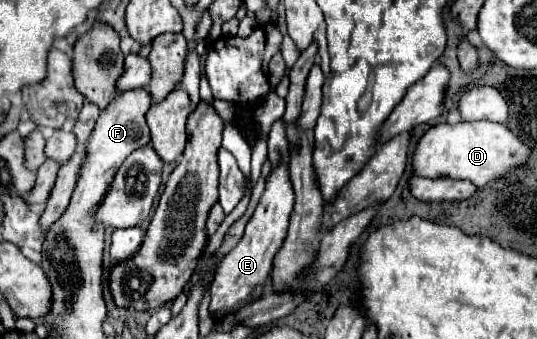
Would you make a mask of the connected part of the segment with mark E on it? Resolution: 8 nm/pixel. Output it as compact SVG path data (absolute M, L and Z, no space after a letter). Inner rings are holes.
M279 162L267 176L265 192L251 220L245 226L243 238L217 266L217 274L211 284L211 304L209 304L211 314L229 314L231 310L247 302L247 296L253 292L255 286L267 280L273 258L285 240L291 210L293 210L293 186L289 180L289 166L285 162Z

